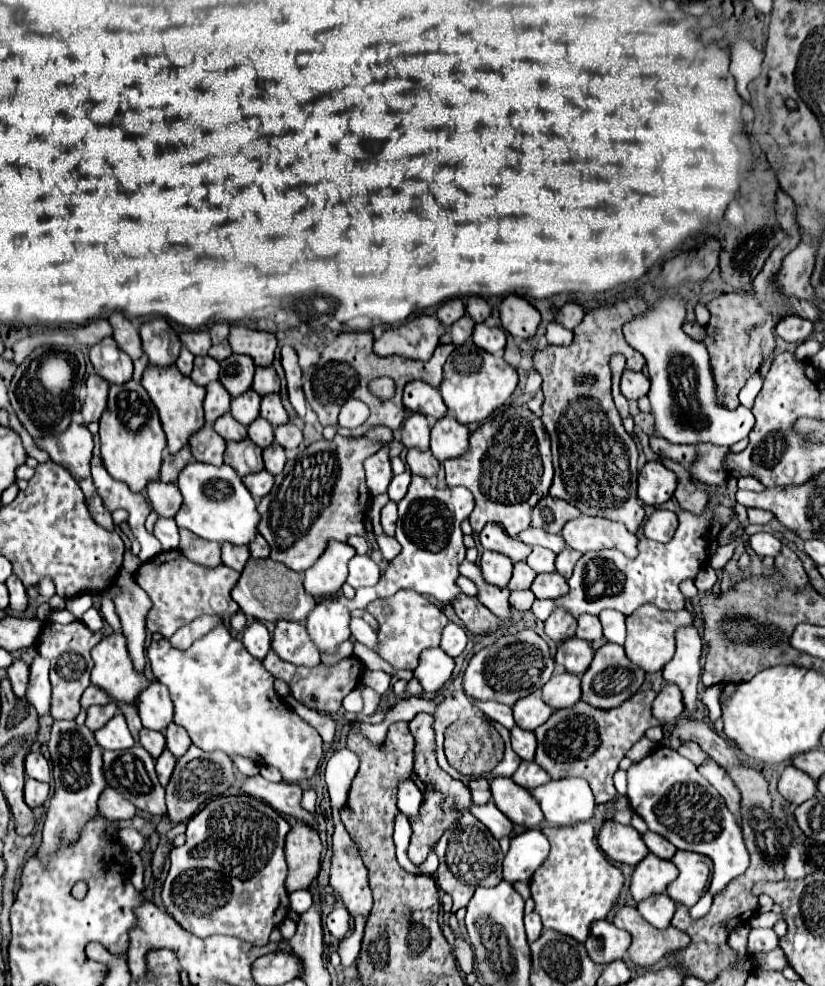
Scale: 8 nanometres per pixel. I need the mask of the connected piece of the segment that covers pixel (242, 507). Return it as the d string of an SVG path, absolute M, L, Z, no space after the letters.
M193 460L179 472L177 486L183 494L183 504L175 516L179 528L187 528L197 536L215 542L249 544L253 540L259 524L259 512L255 510L249 490L231 466L213 466Z

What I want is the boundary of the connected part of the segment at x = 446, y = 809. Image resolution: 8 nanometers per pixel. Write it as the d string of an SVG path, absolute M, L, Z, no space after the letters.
M417 714L409 722L409 730L415 736L415 774L419 780L425 784L425 800L421 806L421 814L417 820L411 822L413 826L413 836L409 844L409 860L413 864L423 864L427 860L427 854L431 846L439 840L443 830L455 822L455 798L463 798L467 794L467 786L455 778L451 778L443 768L439 768L437 758L435 758L435 732L431 728L431 714Z

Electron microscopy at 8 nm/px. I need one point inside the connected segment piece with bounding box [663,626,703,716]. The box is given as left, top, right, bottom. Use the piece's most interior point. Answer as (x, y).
(684, 670)

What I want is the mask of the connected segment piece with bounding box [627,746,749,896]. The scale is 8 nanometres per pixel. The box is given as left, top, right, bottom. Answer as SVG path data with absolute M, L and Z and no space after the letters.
M659 746L641 762L631 764L631 768L627 770L627 780L629 780L629 786L627 786L629 804L647 822L651 832L661 834L679 850L699 852L699 854L705 854L713 860L715 872L711 876L711 886L709 886L713 896L719 894L727 886L727 882L731 882L733 878L737 878L739 874L743 874L747 870L749 854L747 854L743 832L737 826L735 816L727 810L727 804L723 802L719 792L697 772L697 766L693 762L689 762L687 758L677 754L677 750L673 750L673 748Z

